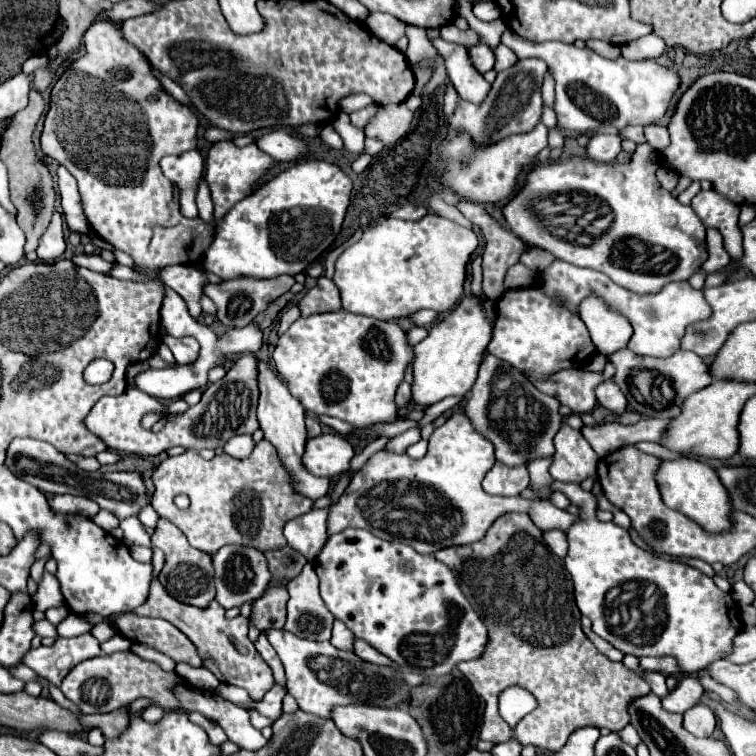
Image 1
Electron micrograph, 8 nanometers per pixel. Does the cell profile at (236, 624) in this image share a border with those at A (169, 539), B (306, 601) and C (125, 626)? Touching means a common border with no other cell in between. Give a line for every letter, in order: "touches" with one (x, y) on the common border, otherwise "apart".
A: touches (178, 600)
B: apart
C: touches (177, 628)

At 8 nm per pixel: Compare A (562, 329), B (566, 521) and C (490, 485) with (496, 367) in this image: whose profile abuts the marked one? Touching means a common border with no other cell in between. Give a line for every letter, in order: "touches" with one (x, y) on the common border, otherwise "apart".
A: touches (507, 362)
B: touches (481, 433)
C: touches (509, 465)

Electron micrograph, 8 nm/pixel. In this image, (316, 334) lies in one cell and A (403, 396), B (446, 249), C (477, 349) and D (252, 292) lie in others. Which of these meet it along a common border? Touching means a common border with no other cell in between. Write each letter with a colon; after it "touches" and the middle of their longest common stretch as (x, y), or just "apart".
A: touches (395, 393)
B: touches (367, 315)
C: touches (413, 355)
D: apart

